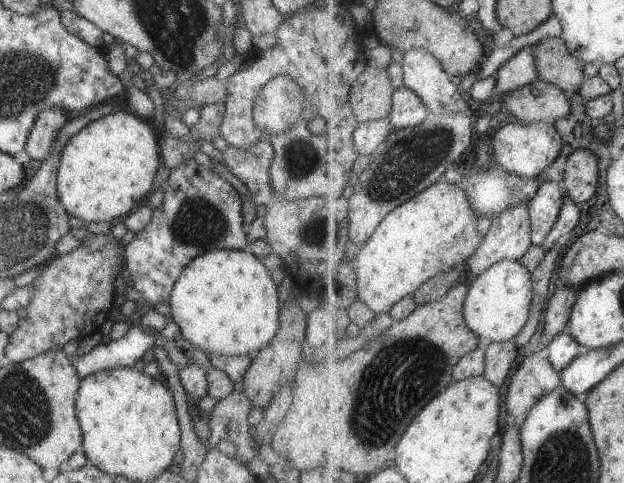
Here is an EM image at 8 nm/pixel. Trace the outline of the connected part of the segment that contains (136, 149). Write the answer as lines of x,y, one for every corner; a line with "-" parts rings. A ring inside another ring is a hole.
123,108
98,117
72,135
62,149
56,171
57,199
66,214
87,223
101,223
118,221
133,211
151,191
155,171
160,166
159,135
150,120
144,120

